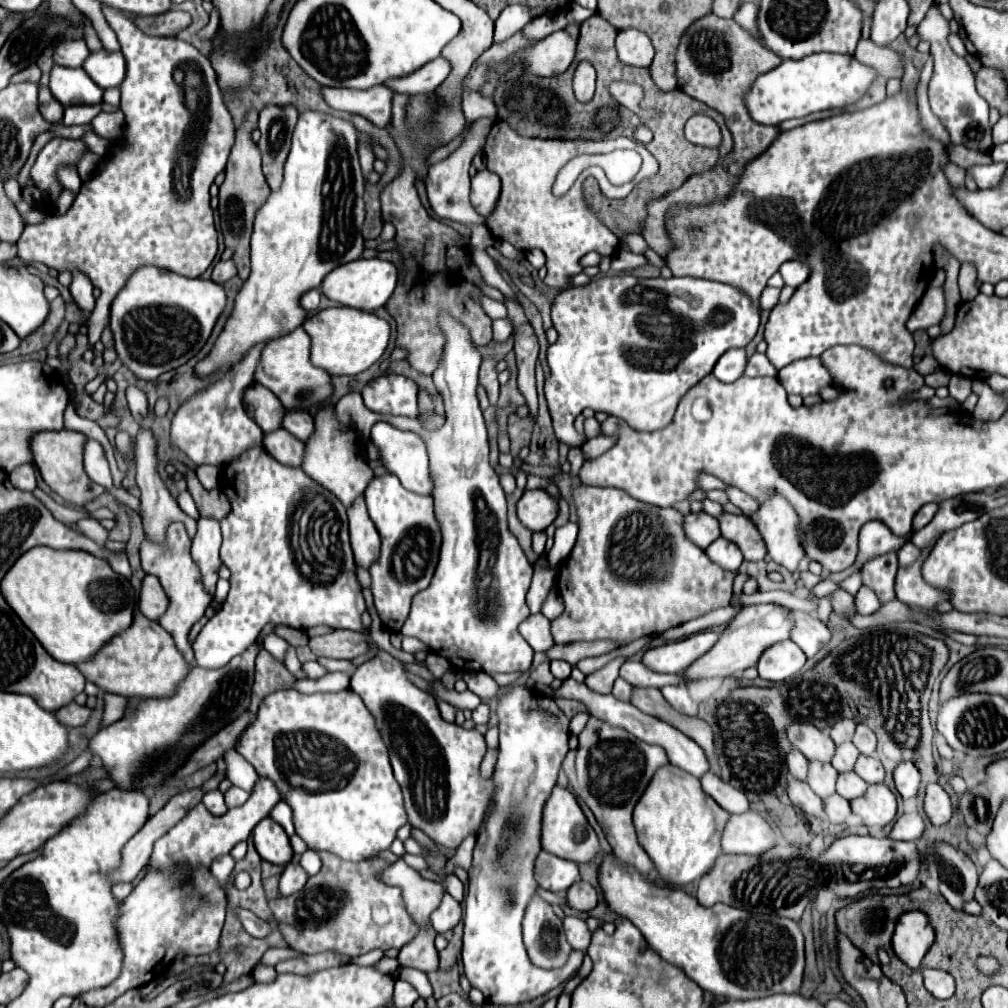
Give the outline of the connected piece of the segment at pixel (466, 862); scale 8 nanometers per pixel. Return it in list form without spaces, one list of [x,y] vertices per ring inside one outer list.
[[[468,837],[458,849],[456,849],[456,855],[454,857],[450,857],[448,859],[448,863],[446,863],[446,867],[444,870],[447,873],[454,873],[454,869],[456,867],[460,867],[460,869],[464,869],[464,871],[468,871],[470,869],[470,863],[472,863],[472,849],[474,849],[474,837]]]

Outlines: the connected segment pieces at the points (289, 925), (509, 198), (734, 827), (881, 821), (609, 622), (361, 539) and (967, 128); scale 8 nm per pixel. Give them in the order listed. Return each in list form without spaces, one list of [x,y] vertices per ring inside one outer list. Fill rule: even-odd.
[[[320,851],[320,857],[322,857],[320,873],[310,877],[300,893],[268,901],[274,913],[274,919],[278,921],[278,927],[292,949],[306,955],[334,951],[348,957],[358,957],[372,949],[382,949],[382,951],[402,949],[408,941],[416,937],[418,925],[416,921],[412,921],[410,913],[406,911],[406,905],[402,905],[402,889],[390,887],[378,879],[378,873],[386,867],[384,861],[368,859],[368,861],[348,863],[348,861],[340,861],[340,857],[326,851]]]
[[[496,121],[492,125],[492,131],[486,141],[486,159],[488,169],[496,173],[502,179],[502,191],[496,203],[496,209],[486,217],[486,227],[498,241],[508,241],[520,251],[528,251],[532,247],[540,249],[546,255],[546,269],[548,275],[544,277],[544,283],[554,289],[568,289],[570,279],[582,271],[580,259],[596,251],[600,255],[614,255],[618,251],[618,237],[610,233],[610,229],[596,217],[596,213],[588,207],[584,193],[582,193],[582,181],[588,175],[594,175],[598,179],[600,191],[610,199],[626,197],[636,183],[642,179],[654,175],[658,171],[658,163],[652,157],[652,153],[638,141],[618,137],[614,141],[564,141],[564,139],[536,139],[536,137],[520,137],[510,129],[504,121]],[[616,149],[636,149],[642,157],[642,167],[636,173],[636,177],[626,185],[612,185],[604,171],[600,167],[588,167],[582,171],[582,175],[576,179],[574,187],[564,197],[552,195],[552,183],[556,173],[576,155],[598,155],[598,153],[610,153]]]
[[[754,811],[730,815],[722,833],[722,853],[746,853],[760,857],[772,845],[772,829],[766,819]]]
[[[868,785],[862,797],[850,801],[852,813],[856,813],[866,827],[884,827],[896,817],[896,797],[886,785]]]
[[[574,485],[574,499],[580,533],[572,553],[558,567],[556,587],[566,609],[552,621],[552,637],[556,643],[596,639],[620,639],[630,643],[650,633],[664,633],[708,611],[730,605],[736,573],[728,573],[708,561],[708,555],[684,537],[682,513],[676,509],[662,509],[662,535],[656,535],[660,533],[660,509],[630,497],[622,489]]]
[[[364,495],[356,499],[356,505],[348,509],[348,523],[350,523],[350,545],[354,551],[356,565],[368,569],[380,553],[380,535],[366,511]]]
[[[934,3],[926,17],[920,21],[916,29],[920,41],[930,43],[930,55],[934,59],[934,73],[928,85],[928,97],[930,97],[930,107],[932,111],[940,117],[942,125],[948,129],[952,145],[966,145],[970,149],[976,149],[980,153],[990,153],[994,143],[990,135],[990,125],[988,125],[988,103],[978,95],[976,85],[974,85],[974,73],[968,67],[966,59],[958,57],[950,45],[948,45],[948,21],[942,17],[938,3]]]

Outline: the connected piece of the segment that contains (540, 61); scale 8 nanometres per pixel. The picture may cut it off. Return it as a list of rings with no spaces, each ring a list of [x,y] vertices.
[[[556,31],[544,39],[540,39],[528,53],[524,53],[524,71],[554,77],[564,73],[576,53],[576,39],[570,37],[566,31]]]

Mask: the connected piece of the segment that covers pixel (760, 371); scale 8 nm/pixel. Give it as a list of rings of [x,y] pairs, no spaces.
[[[754,353],[754,355],[748,359],[748,367],[746,367],[744,375],[748,375],[748,377],[758,377],[758,375],[776,377],[776,375],[778,375],[778,369],[768,361],[766,355]]]

